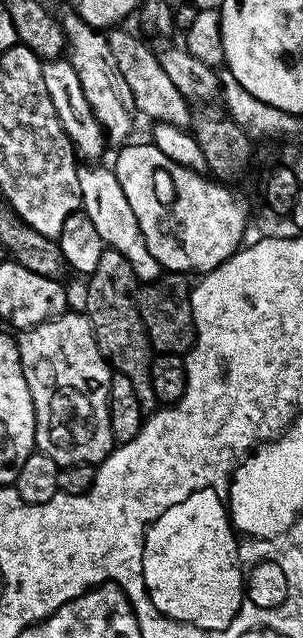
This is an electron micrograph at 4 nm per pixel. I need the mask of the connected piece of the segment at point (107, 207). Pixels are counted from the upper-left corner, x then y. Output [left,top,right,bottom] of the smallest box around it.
[77,165,163,281]

